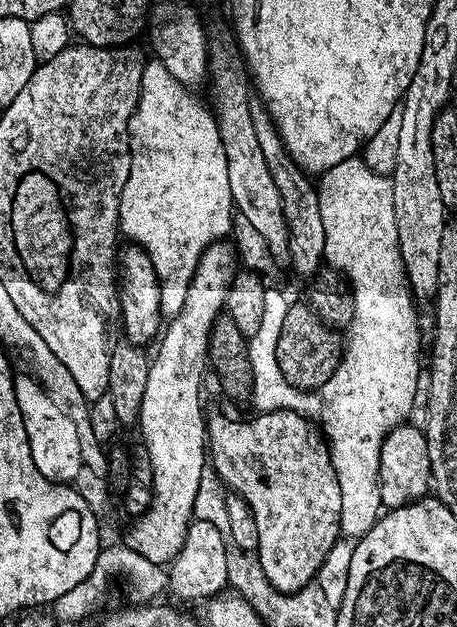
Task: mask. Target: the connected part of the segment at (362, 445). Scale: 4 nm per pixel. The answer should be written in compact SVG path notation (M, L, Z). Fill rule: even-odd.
M398 108L387 115L383 127L365 142L365 161L360 156L348 157L319 177L326 262L359 287L363 302L358 304L353 317L354 326L345 331L342 361L331 380L318 389L306 391L292 385L283 375L278 361L278 341L290 302L274 287L267 288L259 333L249 341L254 410L273 413L276 409L290 409L316 422L327 438L343 495L341 532L352 539L359 539L382 516L381 485L377 482L381 448L385 436L408 418L415 399L416 379L423 368L421 333L413 311L415 301L399 247L395 191L392 180L386 176L392 174L399 155L401 128L403 115ZM358 327L365 329L365 337L357 337Z

